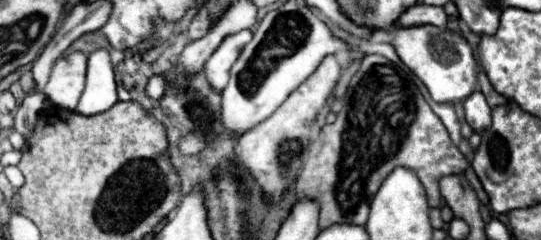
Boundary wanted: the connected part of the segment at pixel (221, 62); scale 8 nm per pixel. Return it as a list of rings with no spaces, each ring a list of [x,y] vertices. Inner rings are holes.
[[[244,29],[244,31],[238,31],[234,35],[228,35],[220,45],[218,49],[210,55],[210,59],[206,61],[204,69],[206,69],[206,75],[208,75],[208,81],[212,83],[214,89],[222,91],[228,83],[228,77],[230,77],[230,67],[232,63],[236,61],[236,57],[240,55],[242,47],[252,39],[252,31],[250,29]]]

